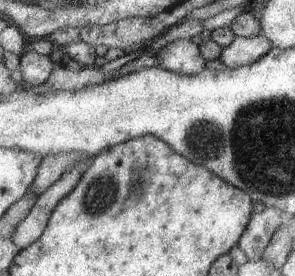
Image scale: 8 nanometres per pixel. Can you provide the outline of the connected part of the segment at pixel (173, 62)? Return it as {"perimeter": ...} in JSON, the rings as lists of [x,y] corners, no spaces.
{"perimeter":[[[178,39],[163,46],[155,54],[158,66],[178,74],[195,75],[206,69],[199,45],[191,39]]]}

